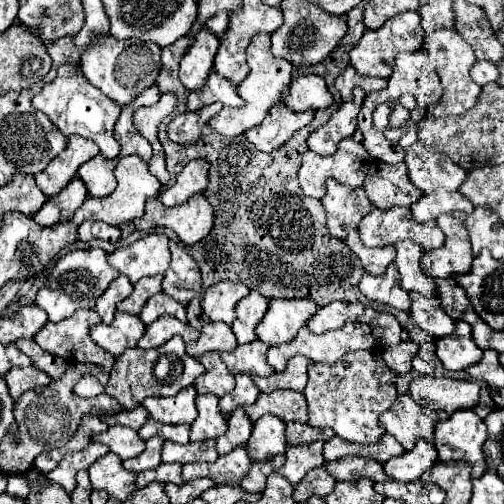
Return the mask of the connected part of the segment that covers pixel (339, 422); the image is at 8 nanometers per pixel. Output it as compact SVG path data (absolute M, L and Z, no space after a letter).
M368 349L346 355L334 365L314 363L308 371L310 379L304 389L304 397L308 401L310 427L332 429L338 437L362 445L376 443L384 431L378 425L380 413L388 411L390 405L396 401L396 373L386 367L382 361L380 349Z

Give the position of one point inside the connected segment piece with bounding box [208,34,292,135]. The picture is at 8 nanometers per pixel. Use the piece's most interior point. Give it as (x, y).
(268, 80)

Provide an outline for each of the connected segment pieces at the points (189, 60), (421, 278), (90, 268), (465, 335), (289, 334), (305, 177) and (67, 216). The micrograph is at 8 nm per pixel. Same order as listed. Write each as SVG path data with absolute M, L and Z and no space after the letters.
M202 29L196 35L194 45L186 51L186 55L180 61L180 81L186 89L198 91L204 87L206 79L212 73L212 63L218 47L220 39L208 29Z
M398 241L396 247L396 267L400 271L400 285L406 291L418 291L422 295L434 297L434 279L422 271L422 249L414 241Z
M102 249L70 251L68 255L58 259L56 267L48 277L48 283L36 295L36 305L48 313L50 321L62 321L78 309L92 309L96 305L96 299L108 289L108 285L118 275L120 273L114 267L110 267Z
M456 321L456 331L444 339L438 339L436 353L442 365L450 371L460 371L474 365L482 357L482 349L476 347L468 323Z
M274 299L262 323L256 327L256 335L268 347L290 343L316 311L318 305L312 299Z
M348 137L348 139L342 139L338 143L338 149L334 155L328 155L328 157L322 157L314 151L306 151L302 155L302 167L298 171L298 179L300 179L300 187L304 191L304 195L308 197L314 197L314 199L322 199L324 195L324 185L326 185L326 179L332 177L336 179L338 183L342 185L348 185L348 187L362 187L364 185L364 177L366 177L366 171L370 167L370 155L366 153L364 145L358 143L356 139Z
M74 177L64 187L64 191L50 197L32 219L42 227L52 227L56 223L70 221L74 217L74 211L86 201L86 197L88 195L86 195L86 187L84 187L82 179Z

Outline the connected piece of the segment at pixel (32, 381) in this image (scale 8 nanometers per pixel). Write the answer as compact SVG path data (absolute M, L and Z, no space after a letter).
M26 367L26 369L10 369L6 373L6 383L8 383L8 391L10 391L10 397L16 401L22 393L34 389L34 387L40 387L40 385L48 385L50 383L50 377L46 373L42 373L40 369L36 367Z

